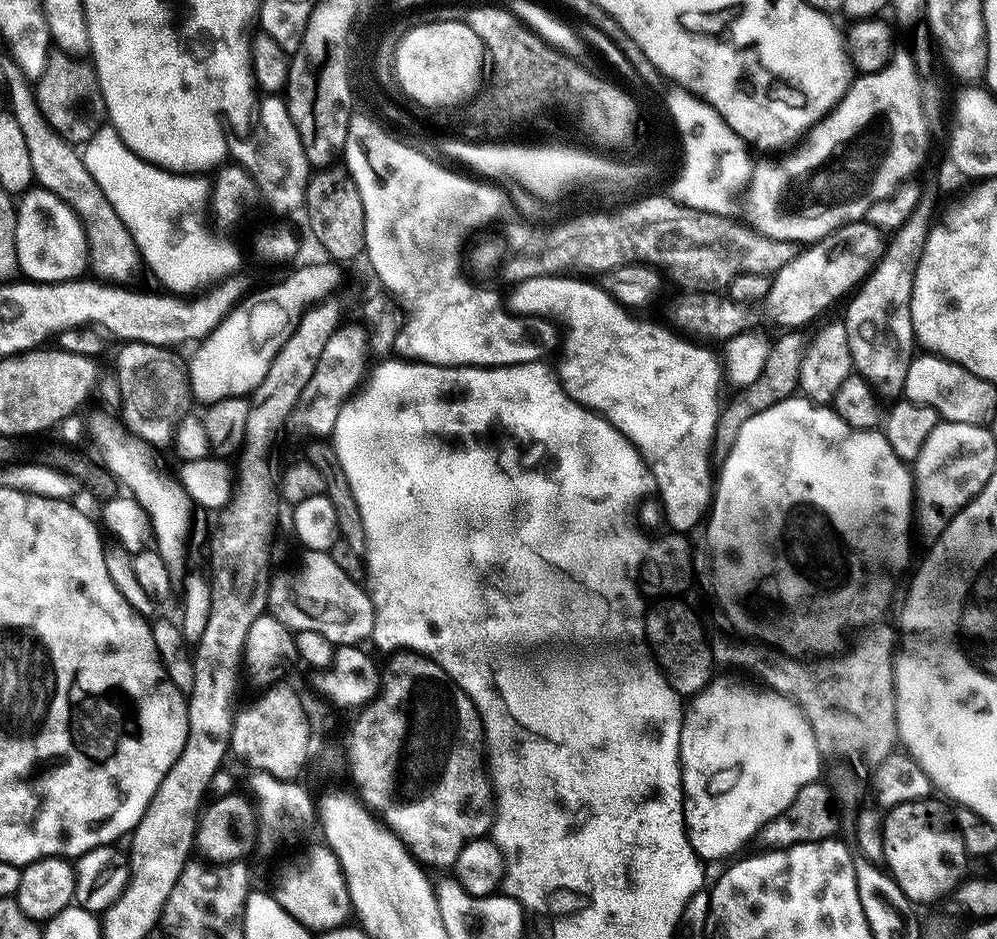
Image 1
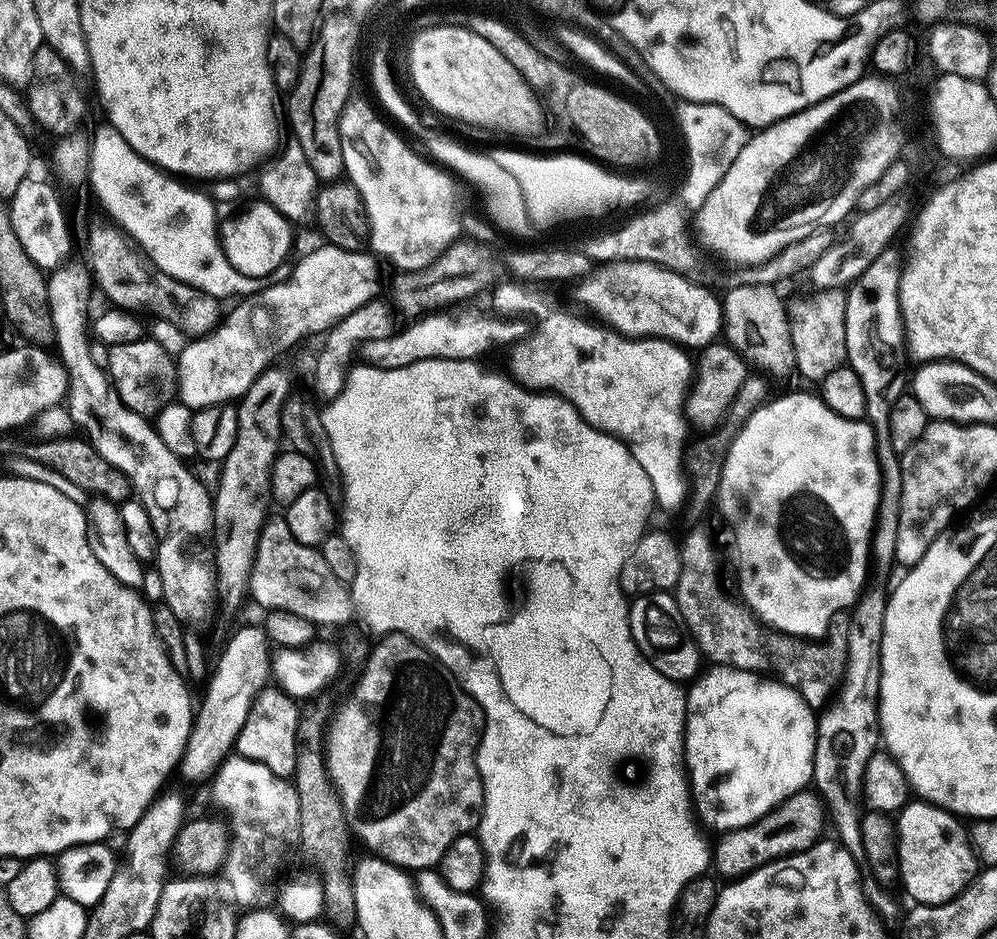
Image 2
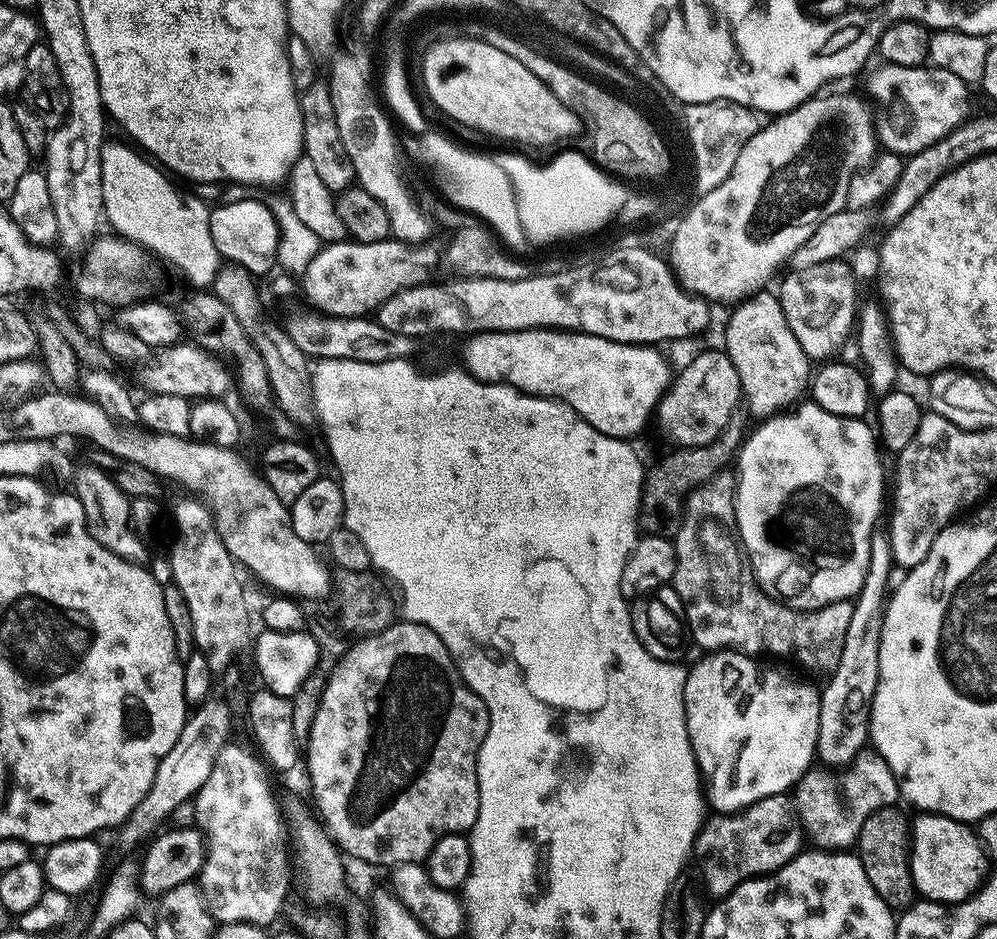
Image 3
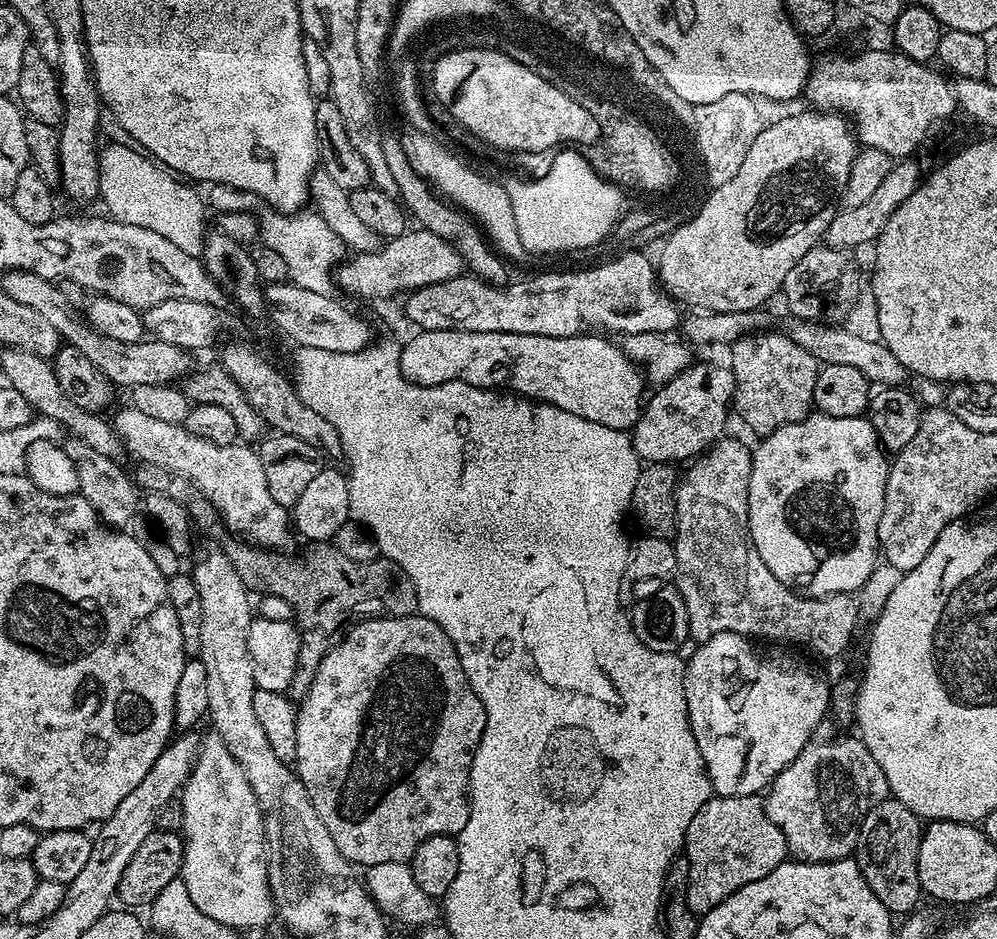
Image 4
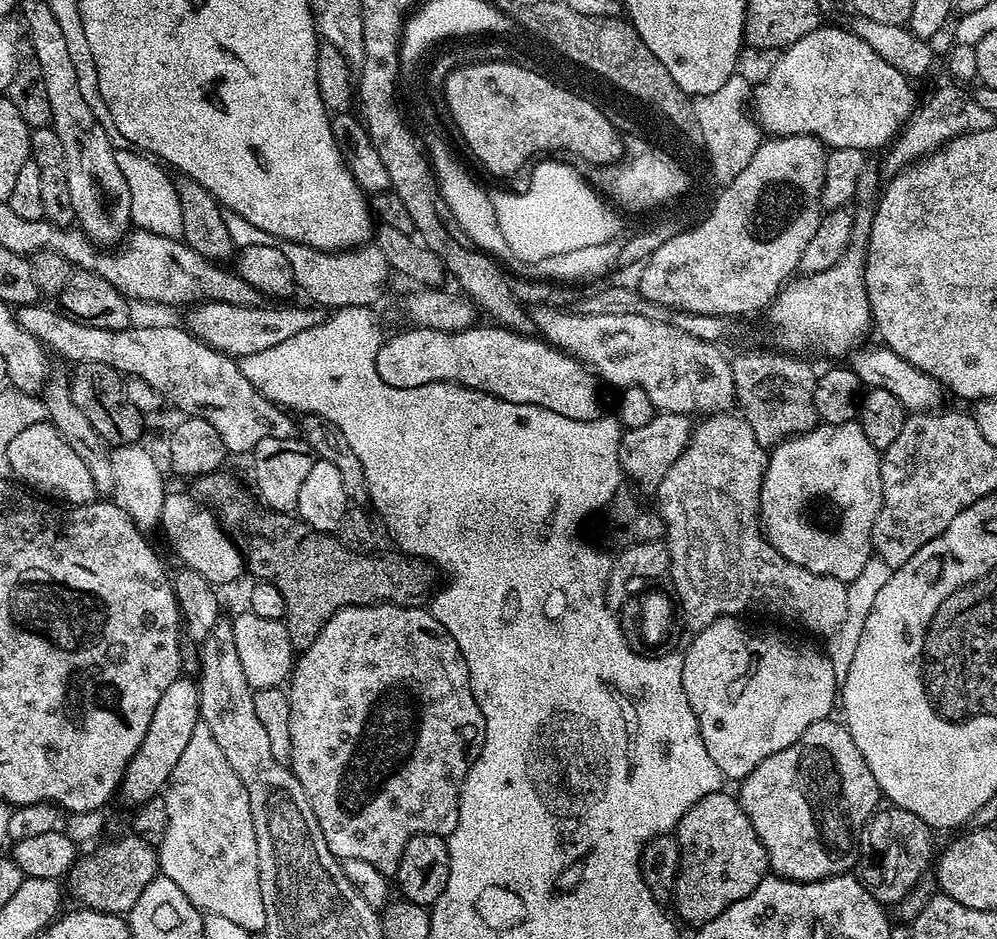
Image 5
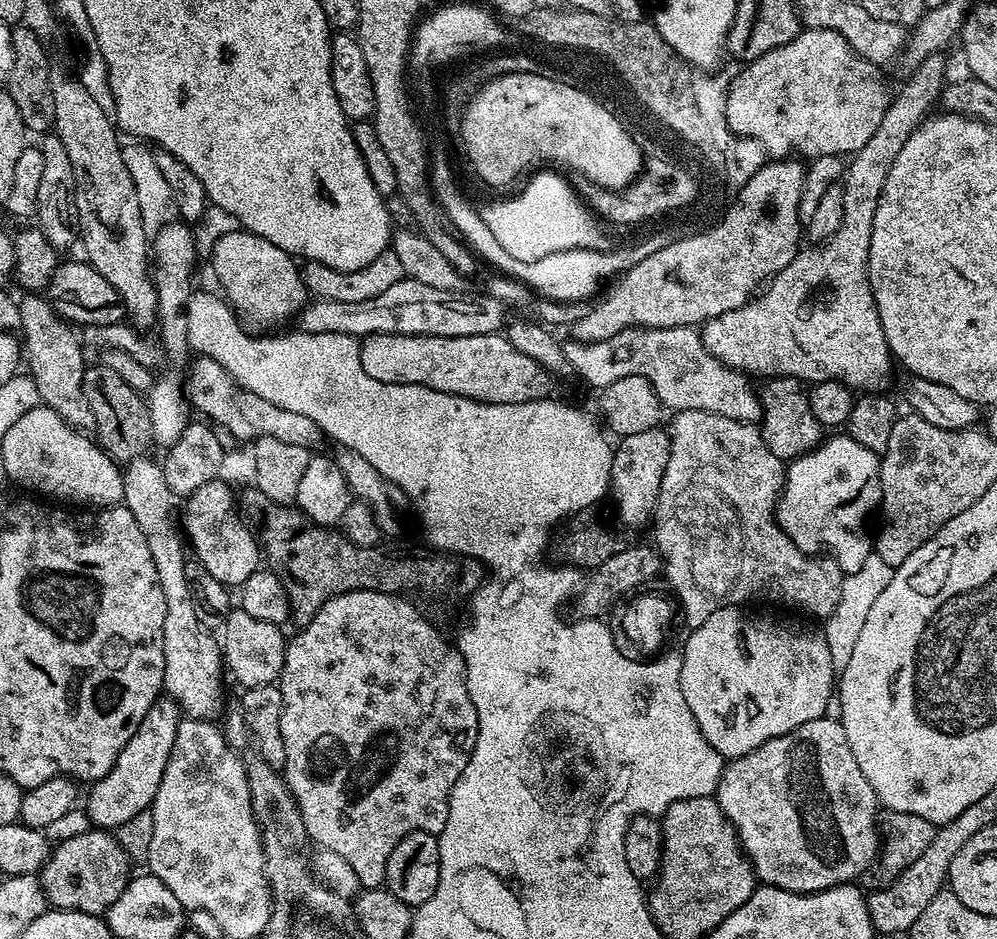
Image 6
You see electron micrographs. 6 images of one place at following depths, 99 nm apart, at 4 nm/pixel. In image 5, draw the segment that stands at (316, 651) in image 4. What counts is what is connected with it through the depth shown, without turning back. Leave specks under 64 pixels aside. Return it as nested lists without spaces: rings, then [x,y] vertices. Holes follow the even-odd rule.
[[[217,470],[197,476],[191,481],[191,495],[203,498],[220,518],[220,525],[232,539],[236,549],[244,558],[245,569],[256,575],[257,581],[275,586],[282,594],[284,603],[284,625],[290,634],[290,642],[297,653],[305,652],[322,630],[322,626],[339,608],[351,604],[401,604],[407,608],[423,608],[431,601],[437,587],[435,567],[429,566],[419,558],[413,558],[399,550],[391,550],[385,556],[355,552],[340,541],[339,535],[314,530],[299,515],[291,512],[259,510],[255,512],[248,504],[235,500],[236,492],[224,481],[223,471]]]

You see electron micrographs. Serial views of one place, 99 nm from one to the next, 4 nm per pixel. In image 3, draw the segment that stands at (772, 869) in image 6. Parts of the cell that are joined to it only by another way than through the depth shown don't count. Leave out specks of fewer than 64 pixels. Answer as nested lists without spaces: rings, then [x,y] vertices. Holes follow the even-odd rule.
[[[865,746],[837,782],[829,771],[809,770],[794,789],[794,803],[809,841],[820,850],[848,850],[857,843],[864,819],[879,808],[891,808],[901,799],[896,776],[876,749]]]

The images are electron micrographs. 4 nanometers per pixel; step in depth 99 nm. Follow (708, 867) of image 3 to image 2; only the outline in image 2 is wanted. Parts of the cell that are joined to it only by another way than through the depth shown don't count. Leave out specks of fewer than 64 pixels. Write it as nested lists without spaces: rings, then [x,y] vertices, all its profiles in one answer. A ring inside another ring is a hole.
[[[801,790],[786,798],[777,808],[771,808],[761,820],[755,820],[745,828],[739,828],[723,835],[714,844],[714,868],[724,878],[739,878],[771,860],[804,852],[811,844],[821,839],[826,832],[825,804],[812,790]]]

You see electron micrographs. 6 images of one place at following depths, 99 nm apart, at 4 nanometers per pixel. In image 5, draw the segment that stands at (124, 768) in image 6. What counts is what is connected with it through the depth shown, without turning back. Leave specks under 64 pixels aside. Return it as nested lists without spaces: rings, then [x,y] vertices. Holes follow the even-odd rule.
[[[179,676],[162,694],[157,709],[151,719],[150,729],[142,740],[142,746],[135,752],[134,758],[127,764],[127,770],[120,782],[120,798],[135,806],[145,805],[152,797],[159,795],[167,787],[170,774],[178,764],[182,751],[190,742],[194,726],[200,722],[199,685],[186,676]]]

